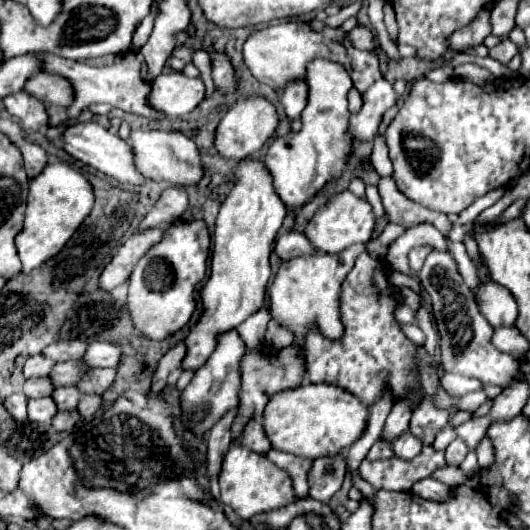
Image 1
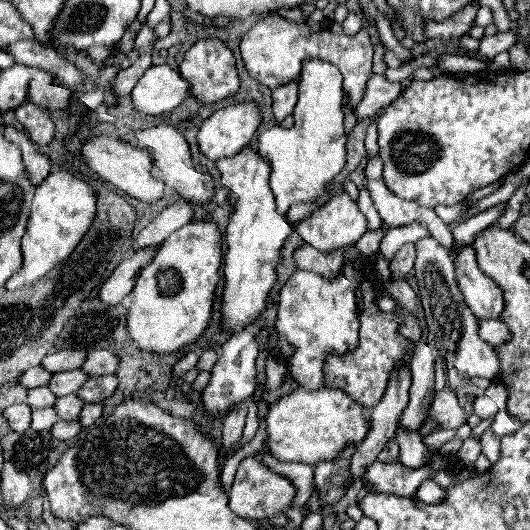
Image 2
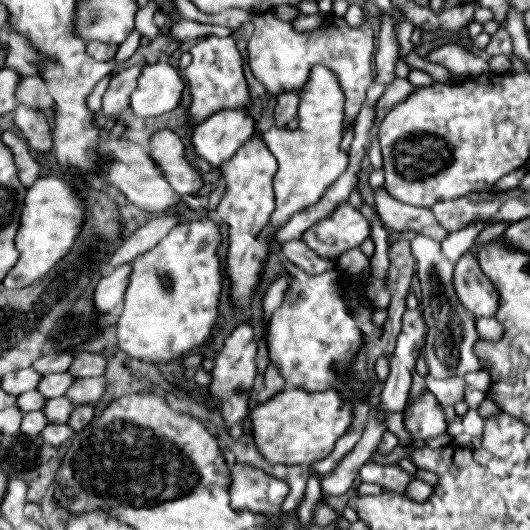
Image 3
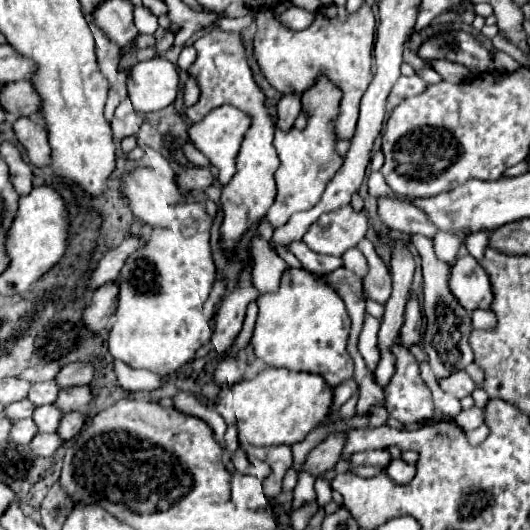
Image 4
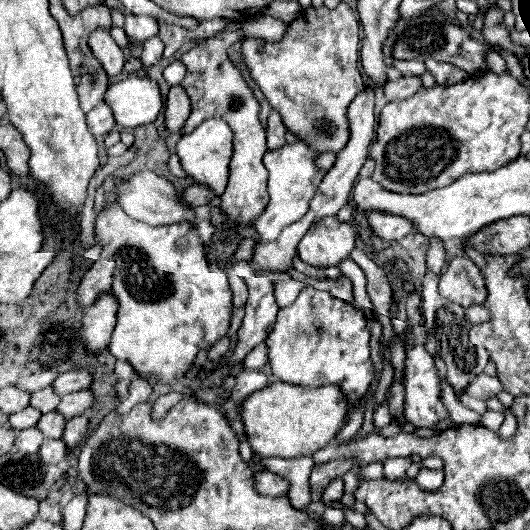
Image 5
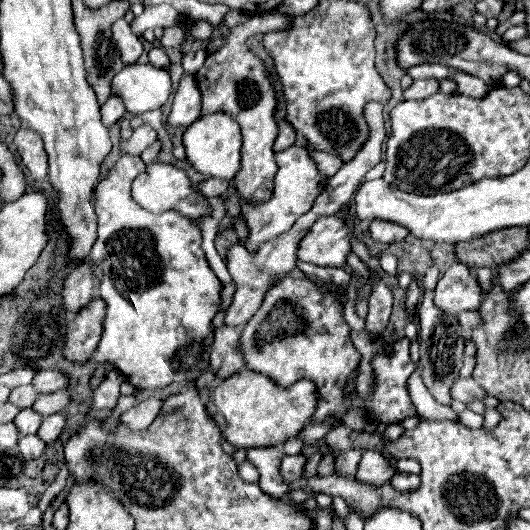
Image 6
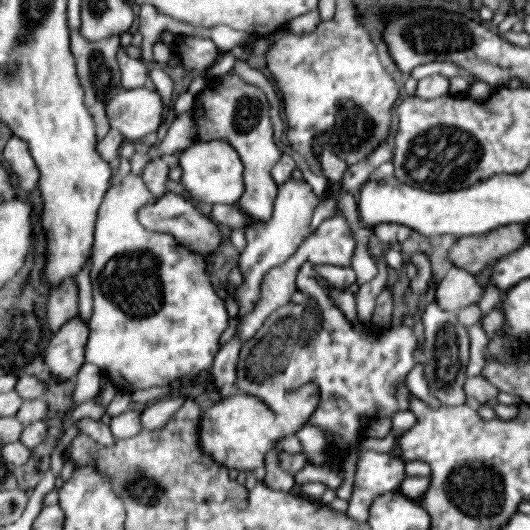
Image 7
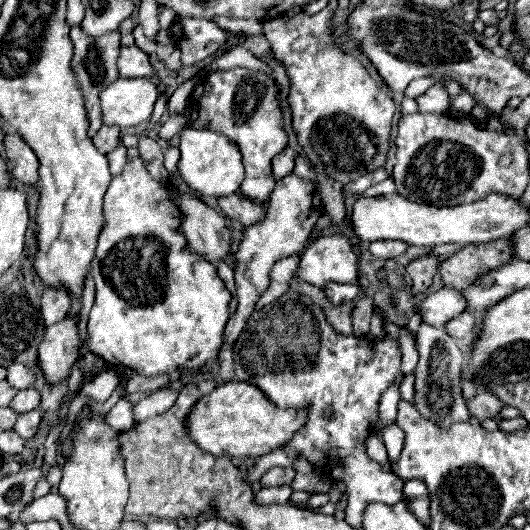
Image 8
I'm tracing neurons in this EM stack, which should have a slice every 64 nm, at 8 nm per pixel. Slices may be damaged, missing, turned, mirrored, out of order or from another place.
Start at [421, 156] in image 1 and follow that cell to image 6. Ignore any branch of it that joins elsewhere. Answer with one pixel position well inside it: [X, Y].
[437, 146]

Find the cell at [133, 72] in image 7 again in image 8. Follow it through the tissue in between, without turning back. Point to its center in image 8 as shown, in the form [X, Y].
[133, 63]

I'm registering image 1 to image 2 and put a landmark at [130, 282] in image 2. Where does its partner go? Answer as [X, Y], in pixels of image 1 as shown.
[121, 276]

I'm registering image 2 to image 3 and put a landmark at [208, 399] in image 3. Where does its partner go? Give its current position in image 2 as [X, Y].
[210, 399]

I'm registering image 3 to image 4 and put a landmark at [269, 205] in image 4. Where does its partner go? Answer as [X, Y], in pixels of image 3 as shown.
[267, 211]

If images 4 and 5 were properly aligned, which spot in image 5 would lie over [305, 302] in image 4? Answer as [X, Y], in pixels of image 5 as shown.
[321, 313]

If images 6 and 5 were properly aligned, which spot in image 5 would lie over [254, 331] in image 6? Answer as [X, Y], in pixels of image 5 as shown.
[272, 343]

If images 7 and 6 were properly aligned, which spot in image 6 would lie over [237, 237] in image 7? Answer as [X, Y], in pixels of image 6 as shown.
[235, 214]

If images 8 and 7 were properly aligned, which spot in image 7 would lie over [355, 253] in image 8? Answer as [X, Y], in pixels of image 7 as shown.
[358, 240]

